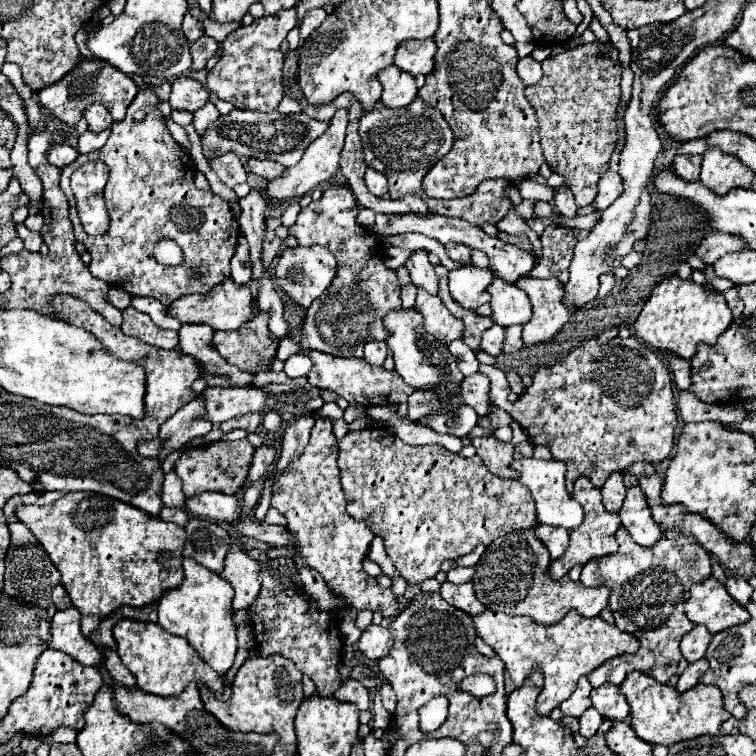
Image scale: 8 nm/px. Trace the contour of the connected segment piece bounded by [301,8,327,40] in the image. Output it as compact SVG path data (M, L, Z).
M313 8L313 10L309 10L309 12L305 14L305 18L303 18L303 24L301 24L301 38L303 38L303 40L309 38L309 34L311 34L313 30L317 30L317 28L325 22L325 18L327 18L327 12L325 12L323 8Z

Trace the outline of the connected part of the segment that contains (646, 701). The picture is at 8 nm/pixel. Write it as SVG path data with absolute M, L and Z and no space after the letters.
M635 670L627 674L625 682L621 684L621 692L631 708L631 728L635 728L635 734L649 744L671 746L679 740L719 734L721 724L731 716L727 710L723 710L719 688L707 684L697 684L687 692L677 692L673 686L659 684L651 676L643 676L643 672Z

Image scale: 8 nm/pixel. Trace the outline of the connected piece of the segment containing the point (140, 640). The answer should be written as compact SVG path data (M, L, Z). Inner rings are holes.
M123 618L115 624L113 636L117 640L117 654L121 656L123 664L133 672L133 676L137 678L137 686L143 692L157 696L177 696L189 682L203 682L213 692L223 692L221 676L209 664L205 664L201 656L197 656L195 648L191 648L185 638L165 632L159 624Z

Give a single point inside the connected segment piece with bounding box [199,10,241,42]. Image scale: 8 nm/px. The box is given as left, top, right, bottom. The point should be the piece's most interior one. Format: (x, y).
(218, 31)

